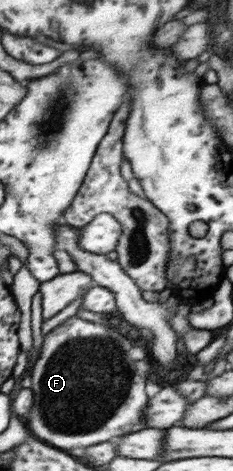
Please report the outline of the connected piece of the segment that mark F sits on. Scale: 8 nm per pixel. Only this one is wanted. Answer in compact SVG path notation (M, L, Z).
M71 316L43 337L38 360L31 368L31 389L35 394L30 415L30 431L37 438L61 450L77 453L94 445L111 441L145 428L147 397L143 393L145 381L137 375L137 361L129 357L134 340L119 333L116 327L105 326Z

